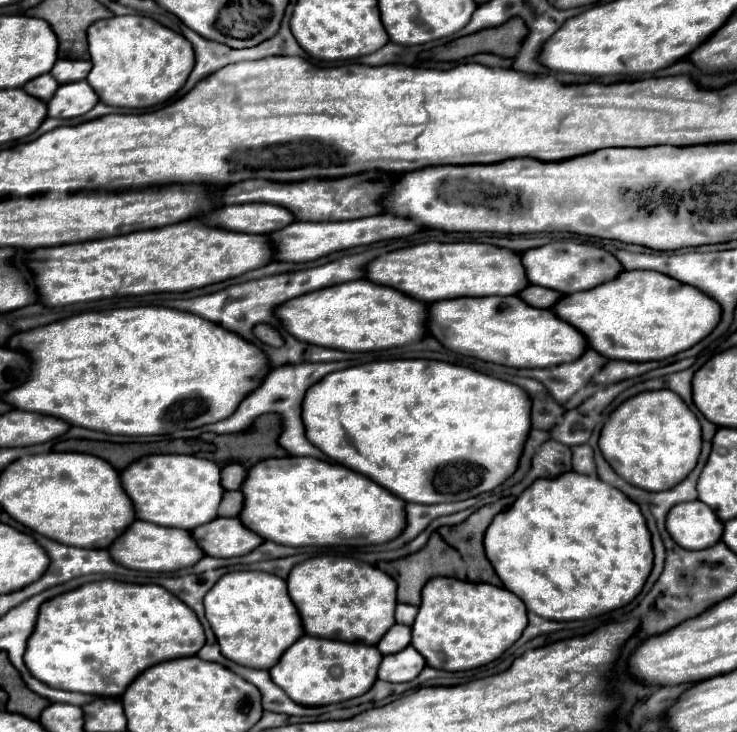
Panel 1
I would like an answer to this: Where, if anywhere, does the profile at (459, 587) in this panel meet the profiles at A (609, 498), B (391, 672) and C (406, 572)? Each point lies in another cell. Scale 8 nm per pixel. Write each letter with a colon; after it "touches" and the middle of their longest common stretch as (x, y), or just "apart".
A: touches (517, 596)
B: touches (419, 653)
C: touches (436, 576)

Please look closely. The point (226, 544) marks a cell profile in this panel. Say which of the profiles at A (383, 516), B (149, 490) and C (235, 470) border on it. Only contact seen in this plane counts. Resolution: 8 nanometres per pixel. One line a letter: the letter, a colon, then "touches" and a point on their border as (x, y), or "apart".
A: touches (250, 529)
B: touches (206, 522)
C: apart

